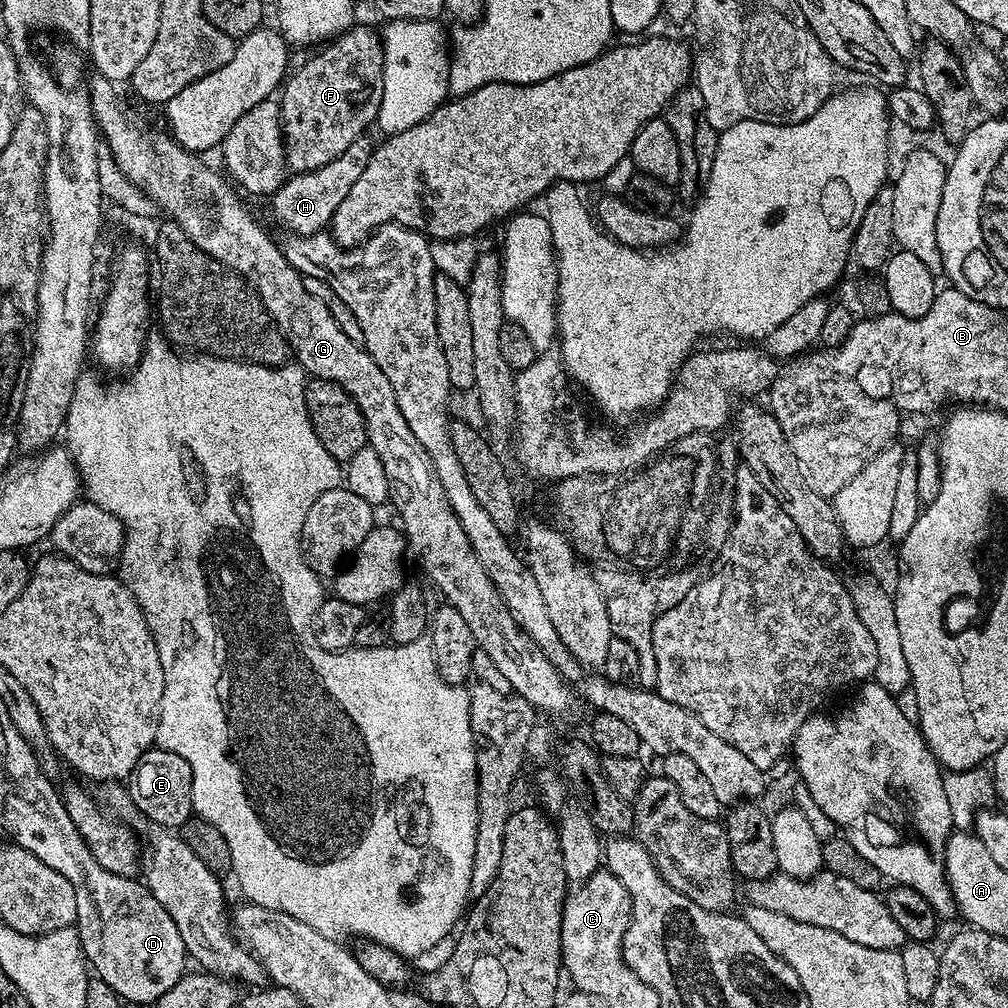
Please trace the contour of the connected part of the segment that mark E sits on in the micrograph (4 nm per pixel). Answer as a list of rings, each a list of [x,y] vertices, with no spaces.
[[[151,747],[142,754],[138,766],[132,772],[127,790],[137,813],[145,816],[145,821],[161,824],[164,828],[183,829],[187,820],[193,819],[192,811],[192,771],[190,762],[182,754],[170,754],[170,750]]]

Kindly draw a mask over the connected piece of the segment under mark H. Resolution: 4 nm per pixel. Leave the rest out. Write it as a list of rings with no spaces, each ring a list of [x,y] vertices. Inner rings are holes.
[[[367,135],[359,136],[334,162],[326,162],[326,166],[318,166],[310,172],[299,172],[289,175],[284,185],[273,192],[270,197],[272,216],[280,224],[285,224],[292,234],[311,234],[325,231],[331,225],[332,215],[342,206],[346,194],[358,182],[362,170],[366,170],[366,162],[370,162],[373,141],[368,141]]]

